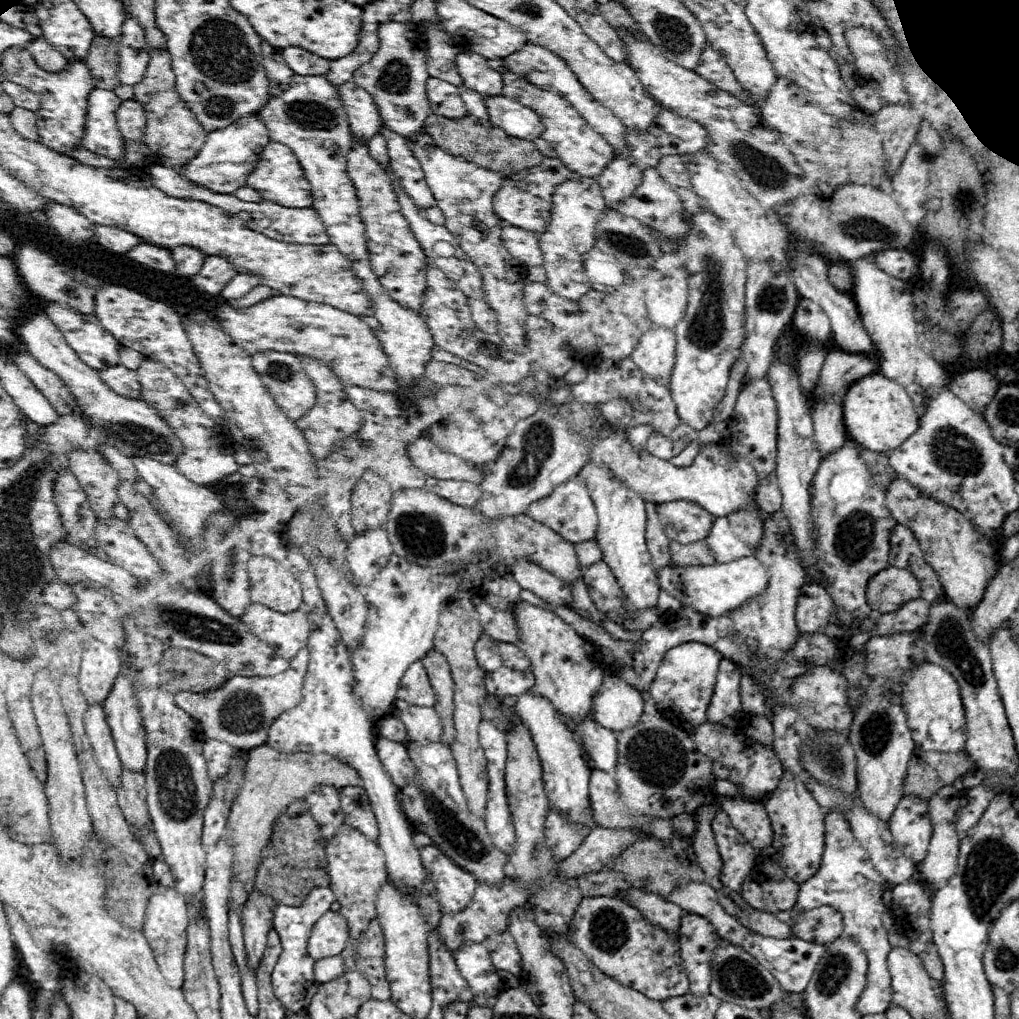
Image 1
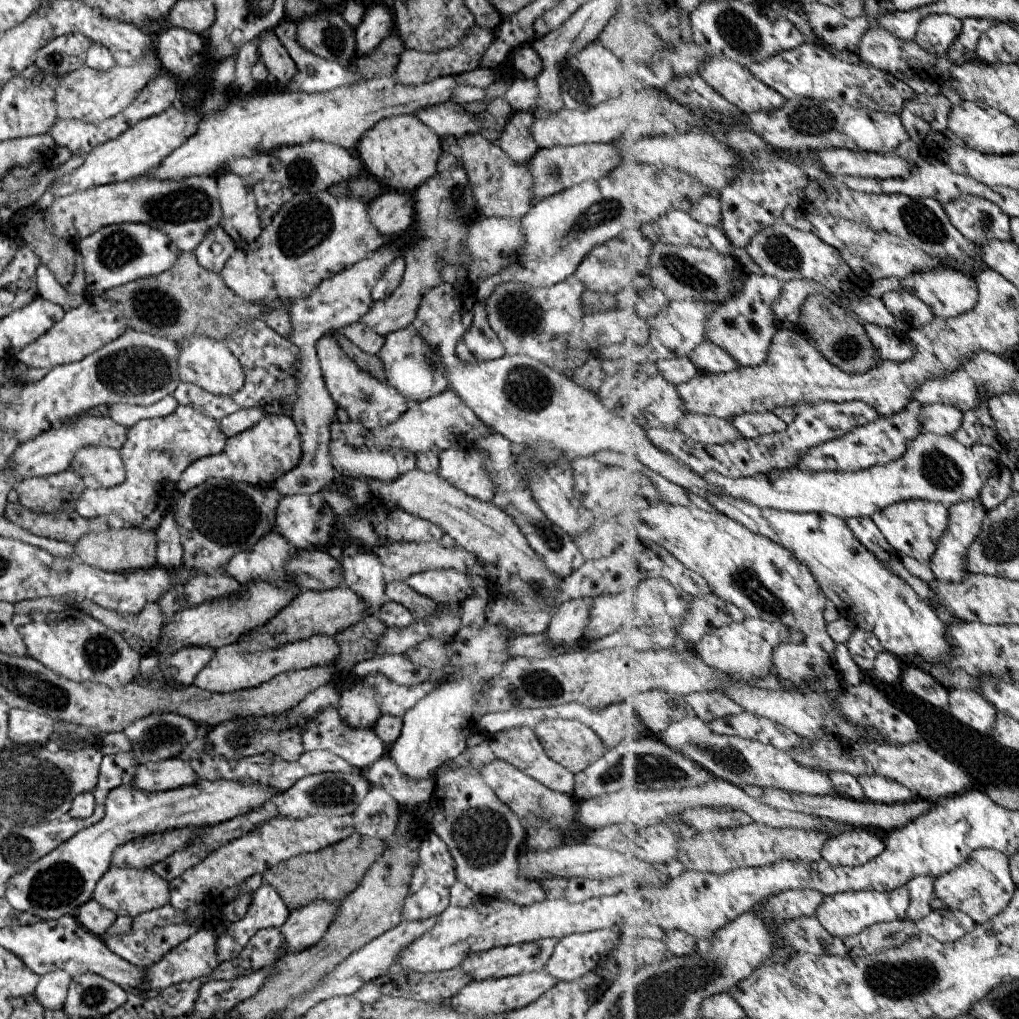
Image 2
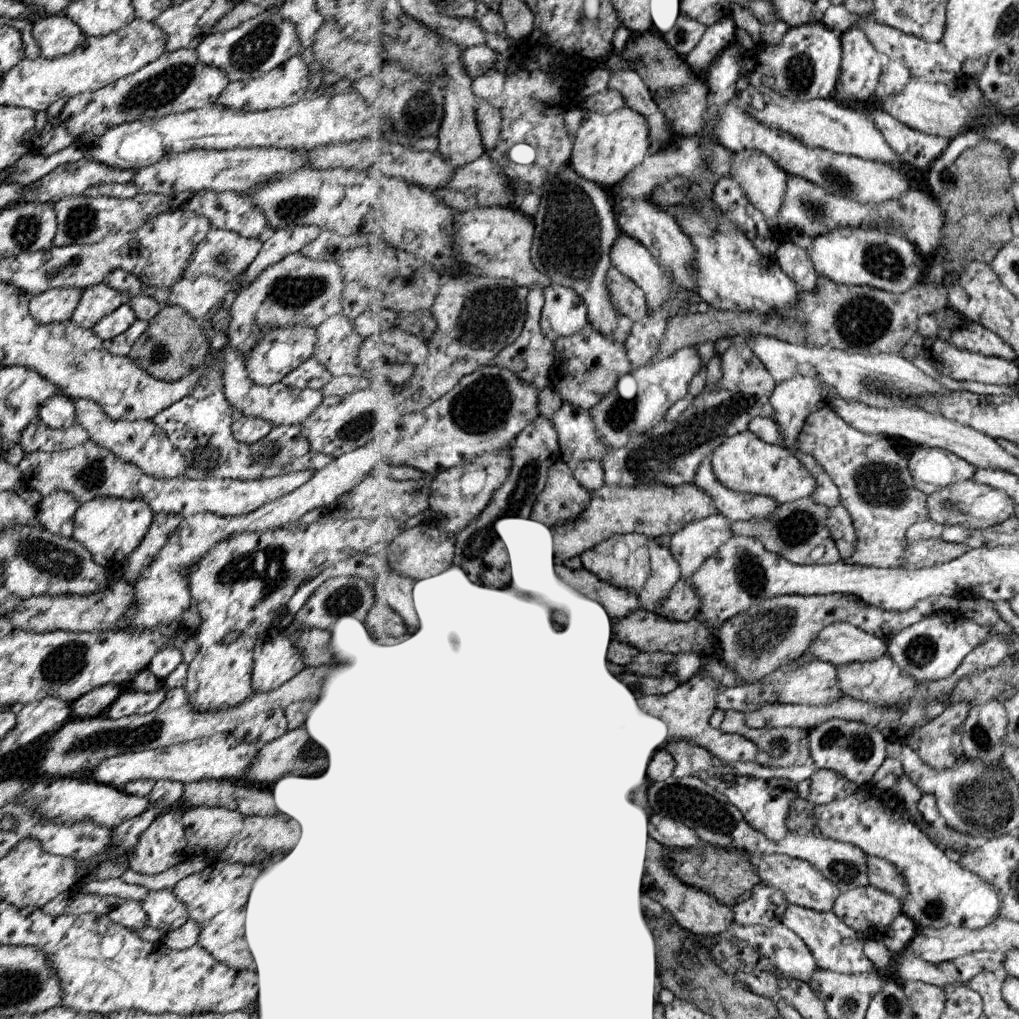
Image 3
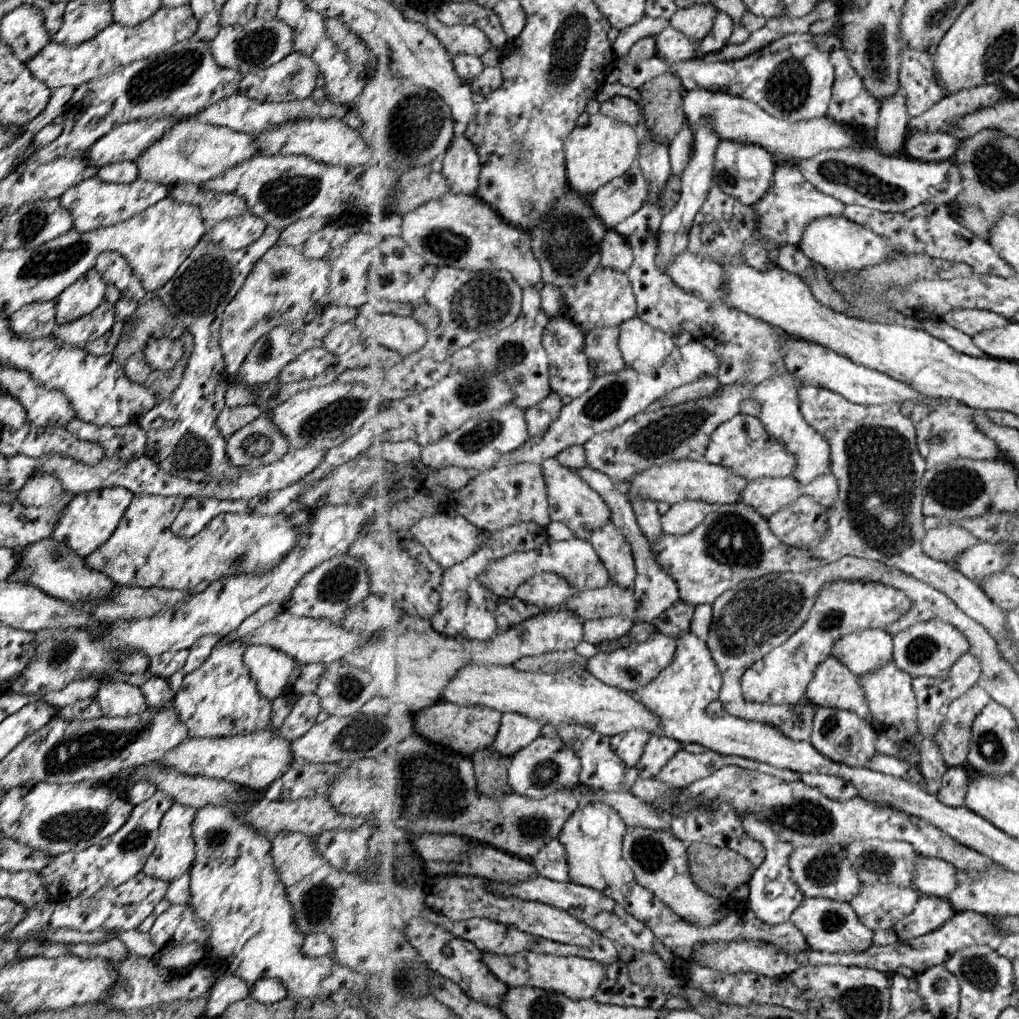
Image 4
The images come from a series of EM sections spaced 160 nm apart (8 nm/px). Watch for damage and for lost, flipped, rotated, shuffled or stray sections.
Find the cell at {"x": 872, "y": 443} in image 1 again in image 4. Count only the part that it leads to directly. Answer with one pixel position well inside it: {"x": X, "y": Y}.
{"x": 603, "y": 149}

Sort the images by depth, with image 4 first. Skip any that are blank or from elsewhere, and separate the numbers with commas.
4, 3, 2, 1

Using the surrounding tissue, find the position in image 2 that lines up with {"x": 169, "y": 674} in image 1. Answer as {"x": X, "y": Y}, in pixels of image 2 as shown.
{"x": 550, "y": 885}

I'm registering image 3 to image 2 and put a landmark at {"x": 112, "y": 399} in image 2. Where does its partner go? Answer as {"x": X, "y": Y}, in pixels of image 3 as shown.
{"x": 905, "y": 417}

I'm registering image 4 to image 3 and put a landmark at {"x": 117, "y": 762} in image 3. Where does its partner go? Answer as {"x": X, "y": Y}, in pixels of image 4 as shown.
{"x": 119, "y": 763}

